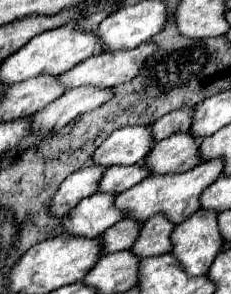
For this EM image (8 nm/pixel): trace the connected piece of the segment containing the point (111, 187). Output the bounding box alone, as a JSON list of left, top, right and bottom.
[97,165,149,193]

